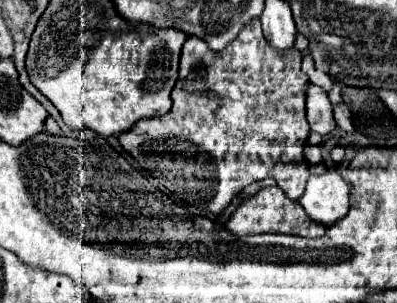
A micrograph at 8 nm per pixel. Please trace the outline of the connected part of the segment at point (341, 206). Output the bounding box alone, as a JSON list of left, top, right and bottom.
[300,168,350,228]

